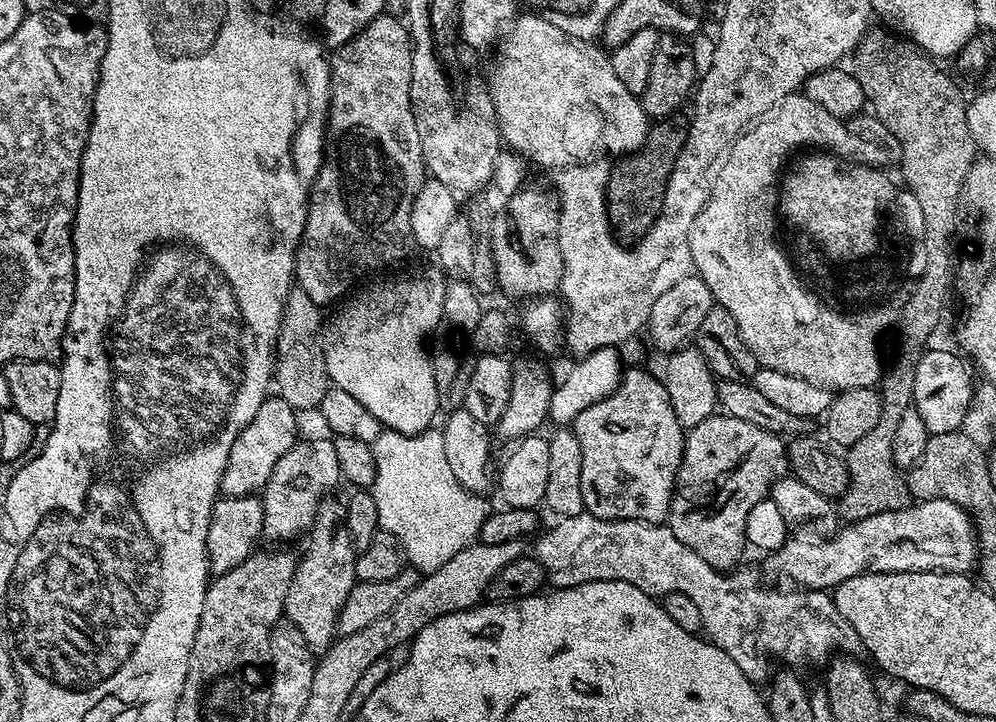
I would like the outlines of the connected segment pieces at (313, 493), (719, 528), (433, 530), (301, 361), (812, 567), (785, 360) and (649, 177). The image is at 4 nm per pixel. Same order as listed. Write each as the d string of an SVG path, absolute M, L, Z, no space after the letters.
M301 439L289 452L282 454L282 458L278 458L274 474L270 474L270 478L264 483L263 535L290 539L300 527L303 529L309 523L310 514L315 513L325 499L324 492L330 491L336 483L341 483L341 480L335 443L331 439Z
M713 414L698 422L698 426L687 429L684 456L676 474L676 491L666 524L682 546L690 546L710 566L732 570L739 565L736 563L746 549L746 514L769 495L774 480L768 477L768 471L788 468L785 441L779 435L769 435L767 456L756 452L764 440L765 433L758 426L727 414Z
M438 428L410 437L382 430L372 444L376 476L370 491L378 507L380 527L398 538L407 563L423 575L441 569L459 550L473 543L477 531L467 527L476 518L484 523L492 513L486 497L468 493L454 476L446 459L443 437Z
M299 286L293 287L276 342L274 384L277 395L298 412L317 409L330 387L323 351L314 344L314 336L317 337L322 328L320 312L319 305L312 302L305 291Z
M924 498L919 502L896 512L882 511L845 523L845 528L833 540L811 544L808 540L789 538L774 552L776 568L796 583L793 585L808 590L832 590L843 580L869 570L971 573L978 564L978 545L976 529L968 513L949 500Z
M805 94L786 97L767 116L736 137L726 159L715 169L712 193L694 222L690 238L693 269L705 280L713 301L730 310L744 345L754 354L757 365L782 374L794 374L833 390L879 385L880 339L897 320L892 312L876 312L876 316L844 316L844 312L832 312L832 308L824 308L824 304L808 292L808 284L796 284L796 276L784 268L784 256L780 256L776 232L772 232L772 228L776 228L776 224L772 224L772 207L777 204L776 184L780 184L772 172L778 172L783 160L797 150L836 150L832 148L848 148L851 144L854 137L845 121L834 117Z
M668 118L653 123L640 151L621 159L608 179L608 219L615 235L620 238L639 238L647 234L662 210L666 186L676 165L678 154L684 149L685 125L671 124Z

